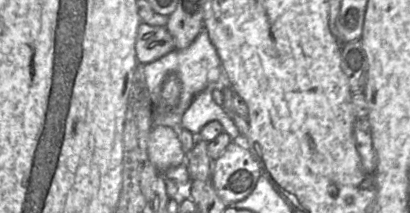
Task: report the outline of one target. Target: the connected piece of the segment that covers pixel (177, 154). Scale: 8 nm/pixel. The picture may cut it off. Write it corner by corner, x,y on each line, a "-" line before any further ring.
154,126
147,142
147,158
160,174
186,162
178,135
168,126

